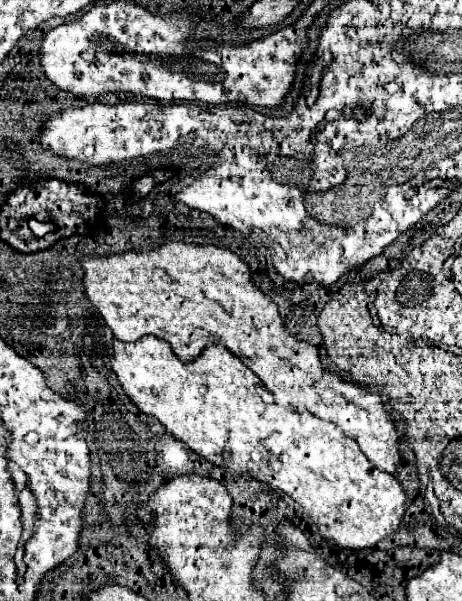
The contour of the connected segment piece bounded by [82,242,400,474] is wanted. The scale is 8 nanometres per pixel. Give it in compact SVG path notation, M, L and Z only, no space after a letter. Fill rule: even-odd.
M166 242L162 248L148 250L148 252L126 252L126 254L112 254L106 258L98 256L84 256L84 288L88 300L98 308L102 318L106 320L108 328L114 332L118 340L136 342L146 334L154 334L166 340L174 354L182 362L192 362L196 356L206 348L206 344L220 342L232 350L260 380L262 386L272 392L272 400L276 404L290 404L296 410L308 410L312 418L322 422L336 424L340 432L352 436L360 450L368 456L376 468L394 474L400 466L400 450L398 450L398 432L394 426L392 416L386 412L380 394L366 392L360 386L348 384L336 374L326 372L318 346L302 342L288 334L278 306L262 294L252 284L252 274L248 264L244 264L234 252L216 248L216 246L194 246L184 242Z

